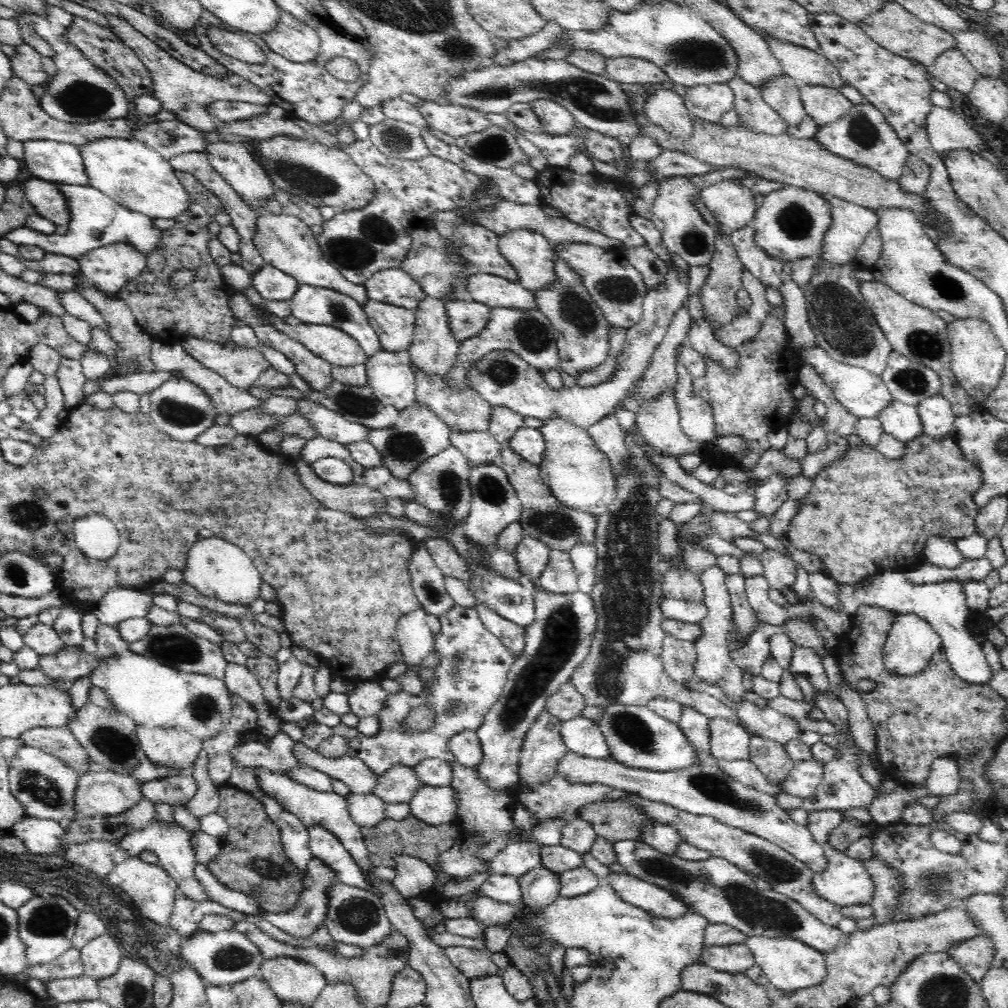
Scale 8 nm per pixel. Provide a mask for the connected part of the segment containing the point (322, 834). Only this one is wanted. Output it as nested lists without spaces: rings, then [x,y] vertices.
[[[308,827],[309,849],[312,856],[322,860],[326,867],[334,873],[334,877],[339,882],[348,886],[356,886],[376,894],[358,869],[358,865],[351,857],[351,854],[344,848],[344,845],[327,828]]]

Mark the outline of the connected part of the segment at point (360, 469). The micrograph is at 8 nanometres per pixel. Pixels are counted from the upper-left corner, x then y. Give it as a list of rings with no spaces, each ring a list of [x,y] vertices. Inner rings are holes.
[[[317,436],[309,440],[306,446],[304,446],[302,458],[309,462],[309,464],[327,457],[344,460],[352,469],[353,480],[356,482],[360,481],[360,478],[364,477],[364,474],[367,472],[367,468],[354,460],[352,452],[344,444],[323,436]]]

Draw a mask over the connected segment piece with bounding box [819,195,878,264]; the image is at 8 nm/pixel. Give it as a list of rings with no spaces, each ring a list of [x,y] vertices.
[[[822,195],[833,207],[832,224],[826,232],[825,243],[819,260],[832,260],[834,263],[848,263],[855,259],[855,252],[864,237],[877,226],[878,215],[869,209],[856,204],[849,204],[832,195]]]

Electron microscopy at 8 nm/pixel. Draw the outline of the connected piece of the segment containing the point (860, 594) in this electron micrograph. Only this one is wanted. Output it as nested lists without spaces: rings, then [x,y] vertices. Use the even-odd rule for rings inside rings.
[[[888,569],[871,576],[865,584],[839,583],[837,599],[839,608],[846,614],[853,615],[862,608],[885,608],[897,614],[915,614],[923,618],[934,632],[939,634],[942,646],[945,648],[948,662],[955,674],[962,680],[978,684],[988,685],[994,677],[995,671],[990,667],[984,654],[982,643],[972,635],[967,623],[971,615],[966,602],[965,581],[960,579],[948,579],[942,582],[917,585],[910,582],[902,573],[902,570]]]

